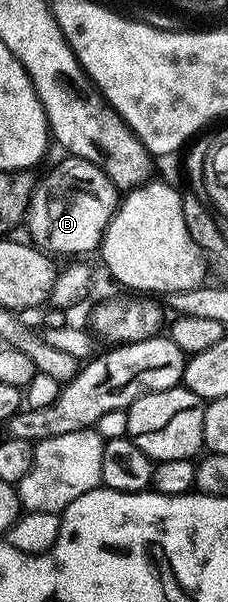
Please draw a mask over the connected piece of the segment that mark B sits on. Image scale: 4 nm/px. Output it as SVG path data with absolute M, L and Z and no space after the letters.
M63 156L44 178L36 181L27 203L25 227L31 233L30 241L48 255L87 256L85 254L90 250L98 251L103 232L115 214L116 205L117 188L102 165L84 158Z

